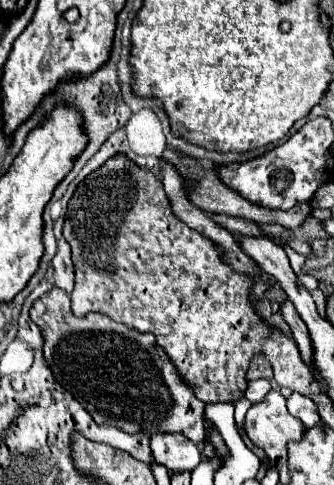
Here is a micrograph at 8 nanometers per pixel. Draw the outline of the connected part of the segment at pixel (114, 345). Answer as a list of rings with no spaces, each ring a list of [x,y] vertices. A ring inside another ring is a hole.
[[[60,288],[40,296],[30,318],[42,332],[44,358],[54,378],[72,392],[96,424],[110,424],[126,432],[176,432],[196,444],[204,440],[204,404],[180,380],[152,334],[142,334],[96,312],[72,316],[70,296]]]

